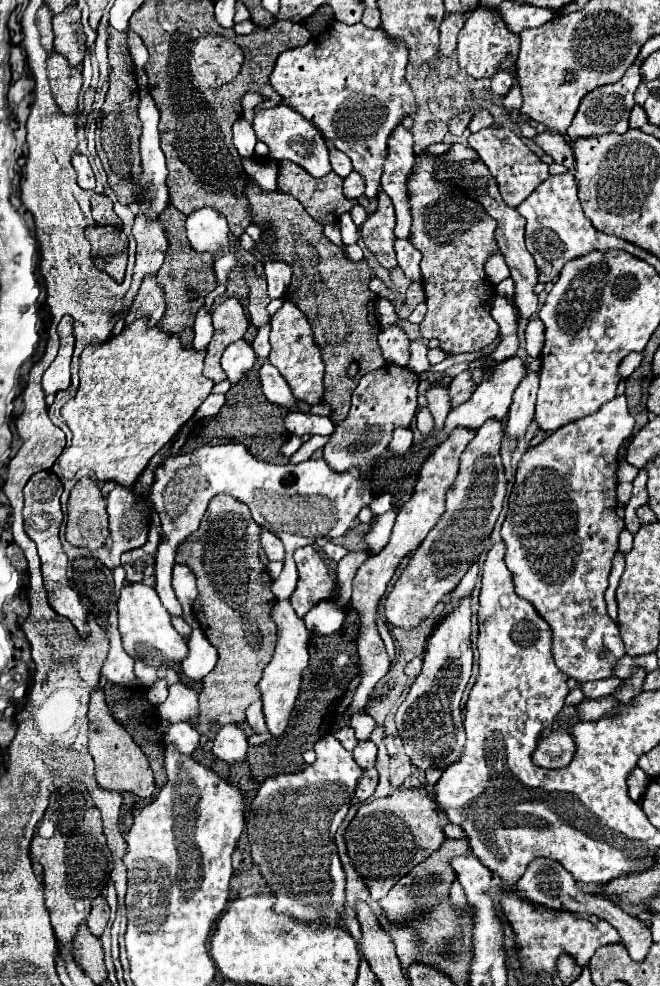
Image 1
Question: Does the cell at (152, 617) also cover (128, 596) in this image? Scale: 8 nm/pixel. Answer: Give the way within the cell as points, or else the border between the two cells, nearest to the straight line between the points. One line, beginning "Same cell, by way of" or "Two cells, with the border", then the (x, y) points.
Same cell, by way of (140, 612)

